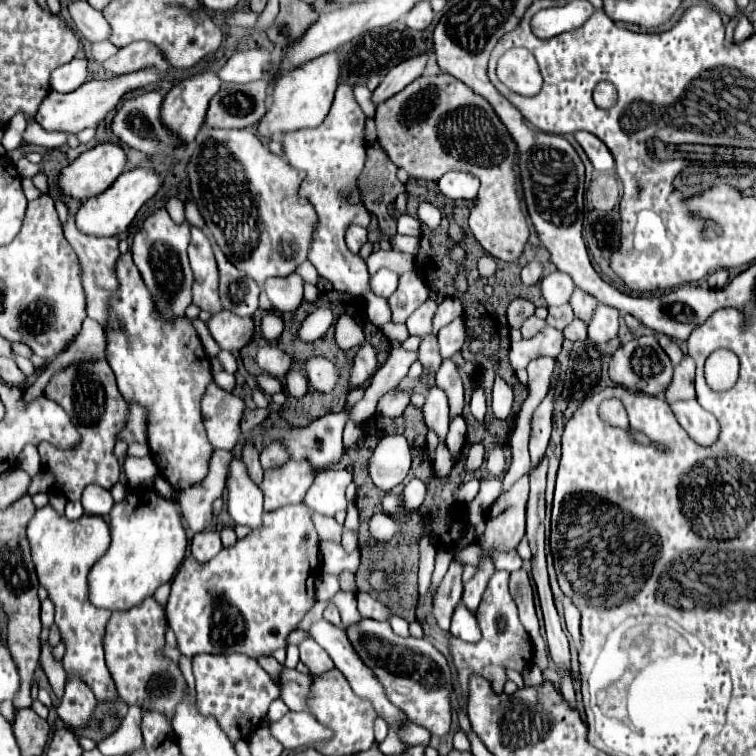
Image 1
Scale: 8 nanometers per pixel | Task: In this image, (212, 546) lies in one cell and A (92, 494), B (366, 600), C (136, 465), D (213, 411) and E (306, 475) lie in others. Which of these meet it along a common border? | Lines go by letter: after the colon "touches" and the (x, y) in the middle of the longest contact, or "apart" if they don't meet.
A: apart
B: apart
C: apart
D: apart
E: apart

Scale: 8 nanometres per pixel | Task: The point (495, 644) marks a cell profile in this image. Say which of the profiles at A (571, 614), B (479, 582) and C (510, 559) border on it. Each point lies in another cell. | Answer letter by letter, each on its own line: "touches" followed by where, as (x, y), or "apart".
A: apart
B: touches (484, 591)
C: touches (502, 570)

